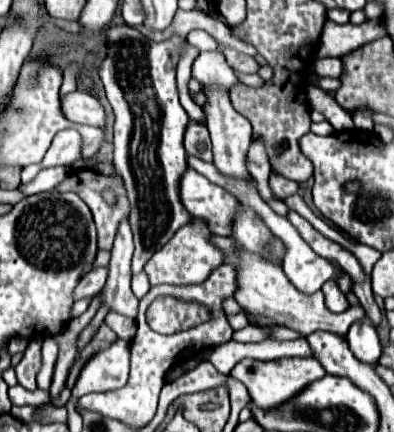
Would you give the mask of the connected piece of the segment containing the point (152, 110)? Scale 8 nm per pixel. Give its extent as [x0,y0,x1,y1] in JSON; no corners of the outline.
[100,26,192,274]

